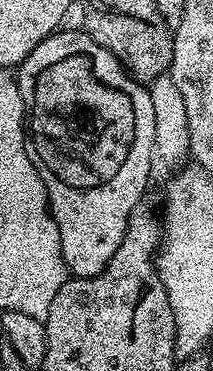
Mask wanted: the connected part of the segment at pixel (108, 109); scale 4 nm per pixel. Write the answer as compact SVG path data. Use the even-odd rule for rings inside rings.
M59 30L54 35L44 38L32 54L16 69L18 77L18 89L20 98L24 102L26 111L26 149L28 158L32 158L32 166L40 174L40 178L46 187L46 197L50 199L50 212L54 216L54 221L60 234L60 246L62 247L62 257L66 263L69 275L77 278L80 276L95 276L100 274L108 266L112 254L122 245L122 240L126 237L126 227L130 225L130 215L140 202L143 196L147 195L146 183L150 180L150 164L152 168L152 157L154 156L154 135L156 134L156 118L152 118L152 98L149 87L143 86L135 80L116 57L104 46L97 44L91 36L87 36L81 30L66 32Z

